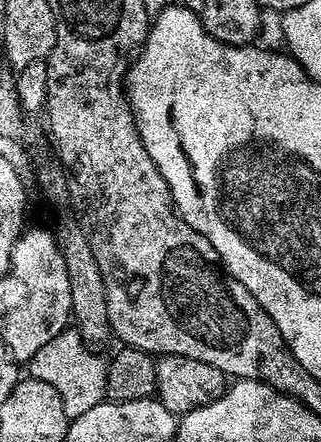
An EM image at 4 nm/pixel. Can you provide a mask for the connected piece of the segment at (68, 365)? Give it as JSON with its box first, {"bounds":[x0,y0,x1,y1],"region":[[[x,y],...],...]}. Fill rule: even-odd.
{"bounds":[30,331,107,419],"region":[[[64,331],[41,347],[30,359],[30,376],[49,383],[49,387],[61,395],[61,407],[68,419],[85,414],[85,411],[97,407],[104,400],[107,392],[107,361],[95,353],[98,352],[92,351],[78,332]]]}

